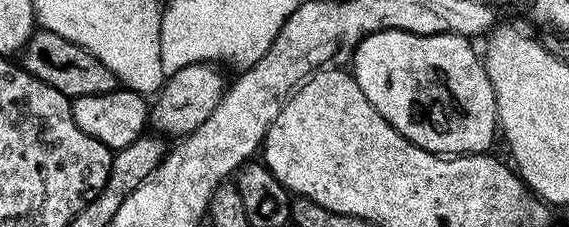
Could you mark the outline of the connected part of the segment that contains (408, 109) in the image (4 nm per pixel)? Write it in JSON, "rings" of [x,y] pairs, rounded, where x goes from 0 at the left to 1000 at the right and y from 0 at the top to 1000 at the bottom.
{"rings":[[[657,137],[652,154],[643,154],[631,185],[629,216],[620,247],[620,326],[627,374],[634,374],[634,410],[649,427],[656,480],[691,551],[722,630],[731,630],[740,656],[759,665],[764,683],[840,683],[865,661],[863,626],[873,612],[873,511],[870,498],[870,396],[856,335],[856,300],[851,264],[835,247],[835,225],[826,207],[822,176],[812,154],[728,154],[717,137]]]}

